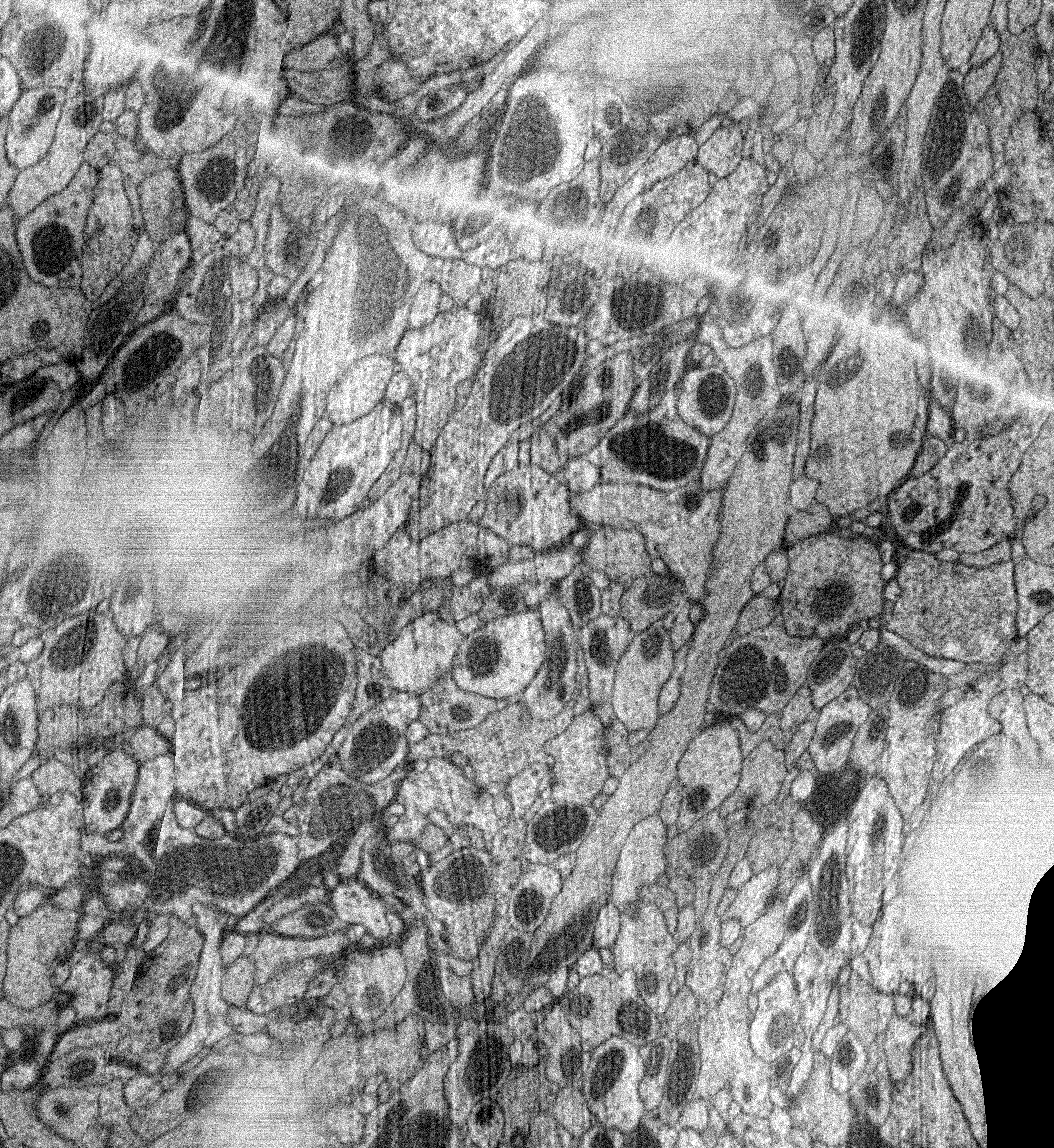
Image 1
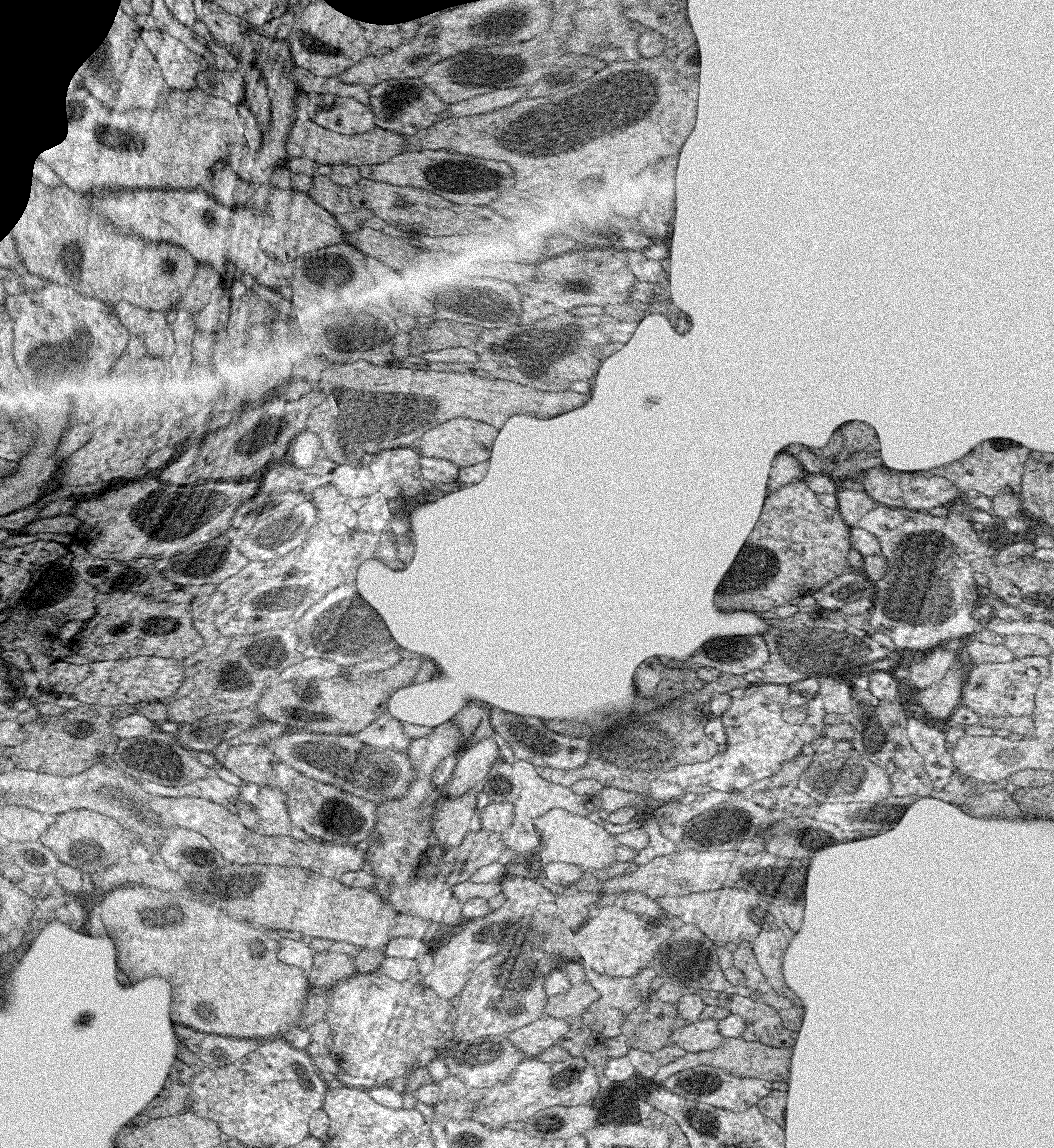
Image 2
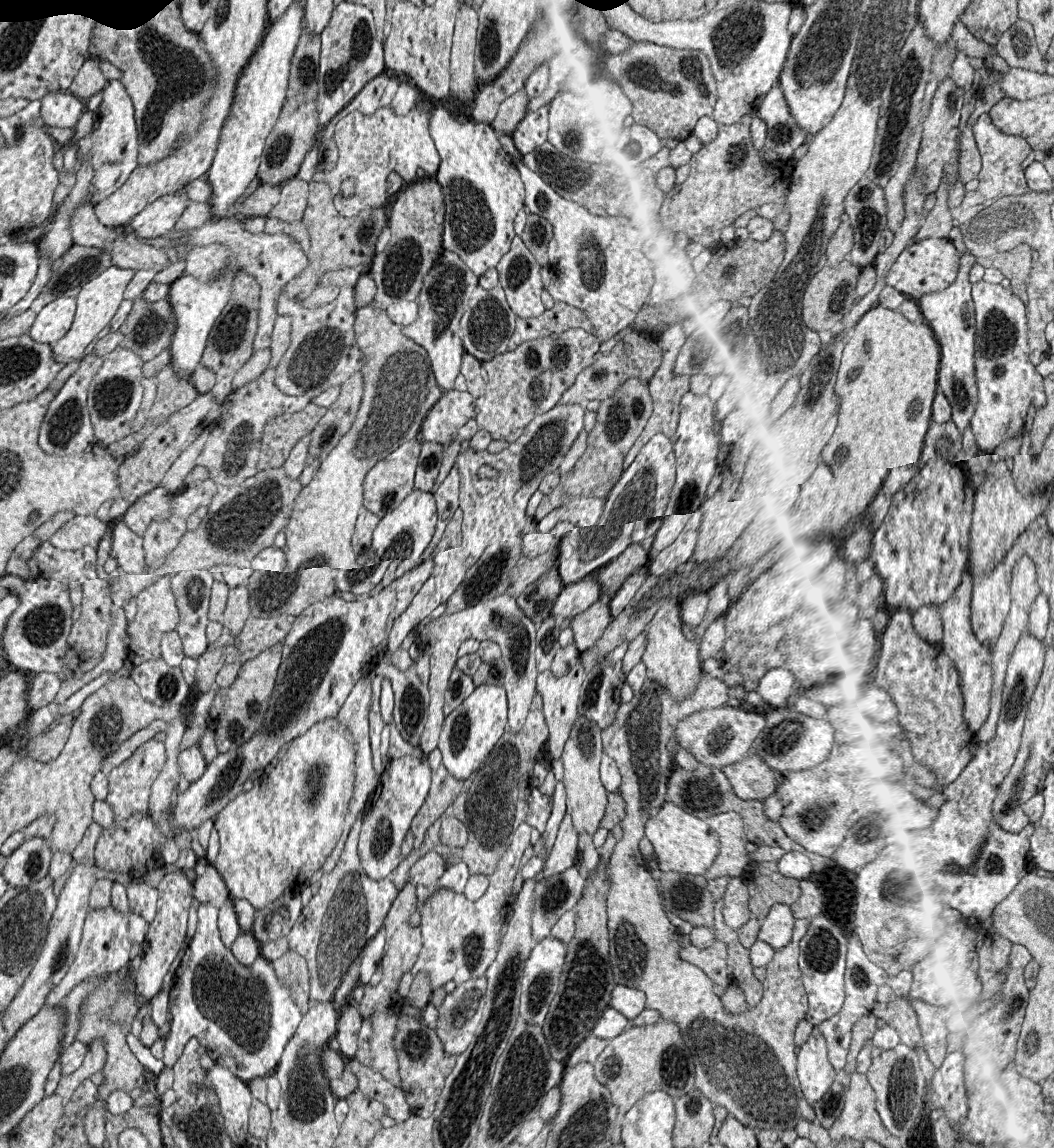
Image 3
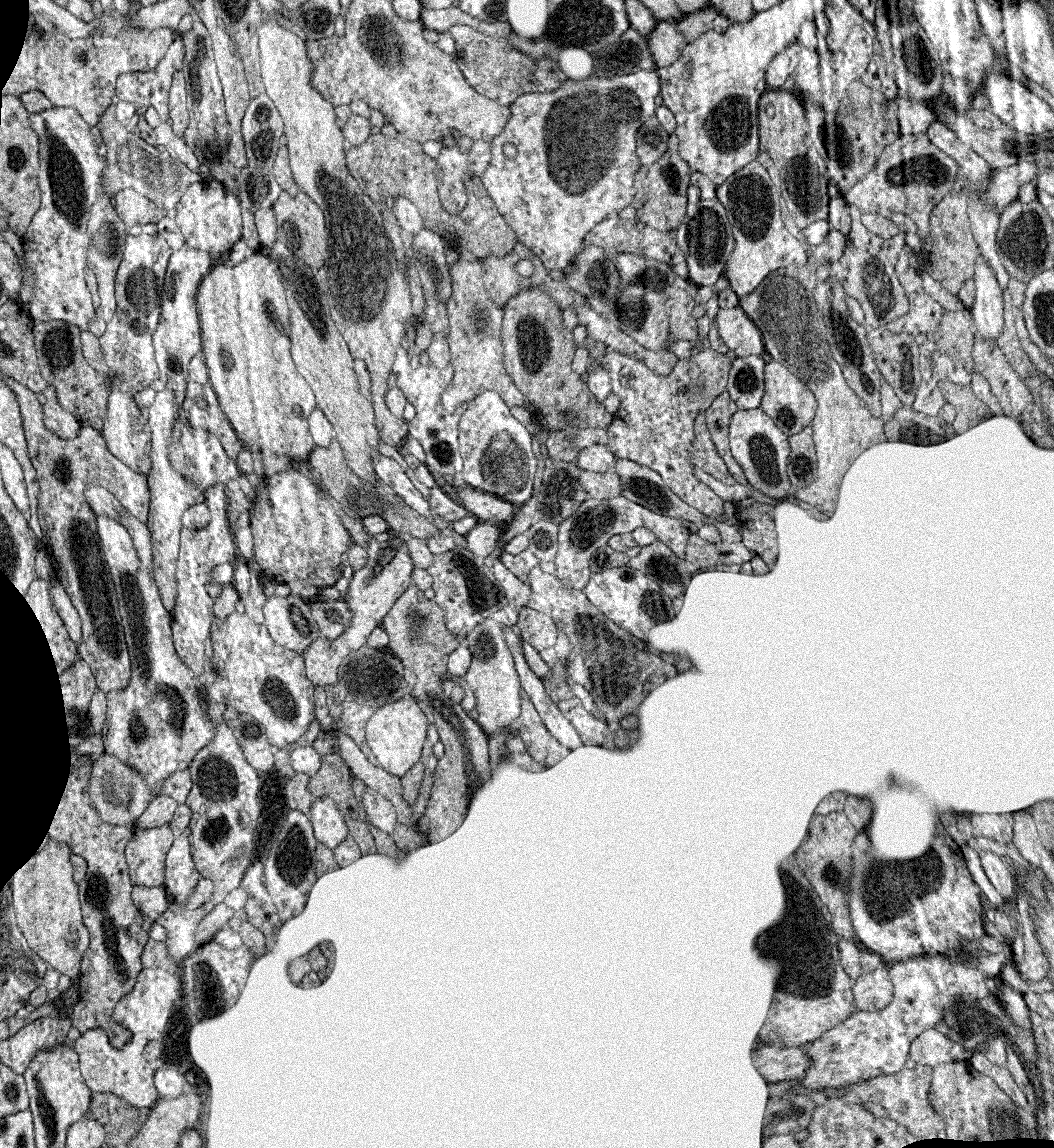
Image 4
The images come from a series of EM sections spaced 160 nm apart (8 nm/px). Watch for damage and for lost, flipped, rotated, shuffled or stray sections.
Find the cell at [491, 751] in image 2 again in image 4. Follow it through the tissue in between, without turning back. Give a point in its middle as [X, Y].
[490, 509]

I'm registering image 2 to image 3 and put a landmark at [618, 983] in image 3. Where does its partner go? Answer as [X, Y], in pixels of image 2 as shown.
[790, 910]

